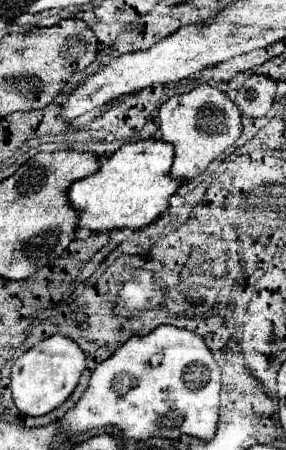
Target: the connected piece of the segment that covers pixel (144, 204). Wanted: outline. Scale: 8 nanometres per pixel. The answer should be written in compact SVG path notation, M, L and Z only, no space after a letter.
M142 139L136 143L126 143L102 161L100 169L76 181L68 189L72 207L78 211L78 229L90 231L112 231L112 229L140 229L152 223L166 207L168 197L180 187L180 179L170 177L170 165L174 157L174 147L158 139Z

